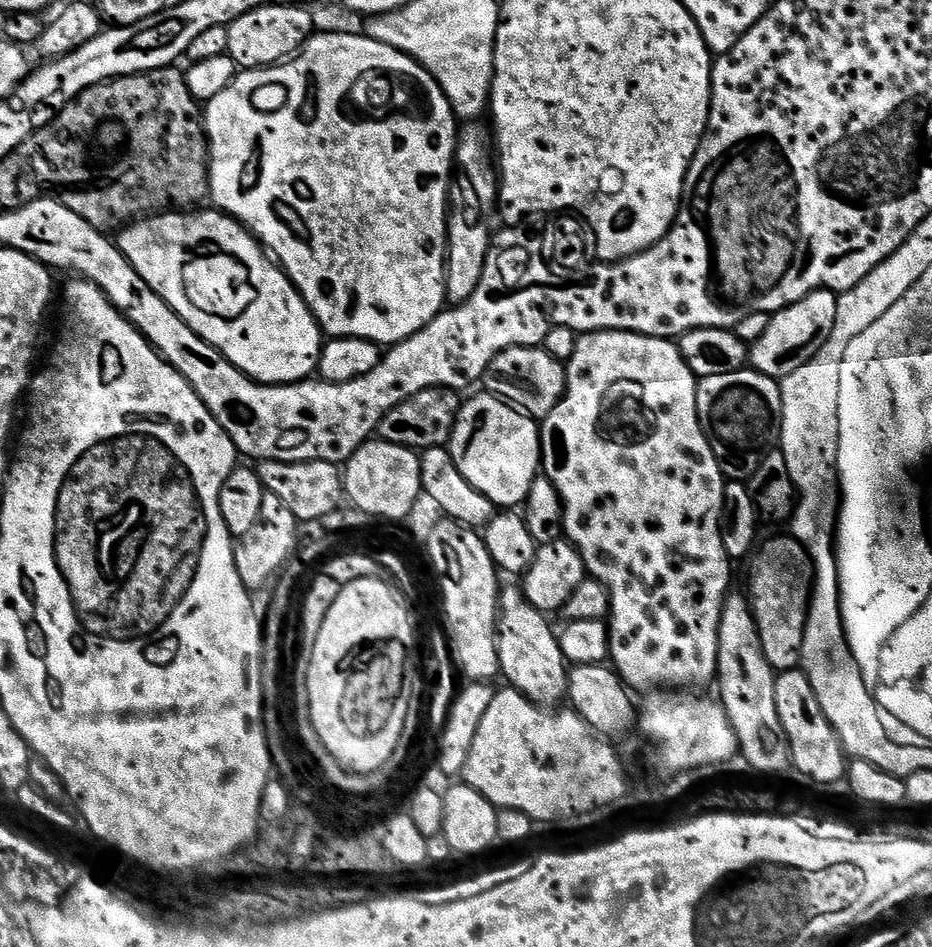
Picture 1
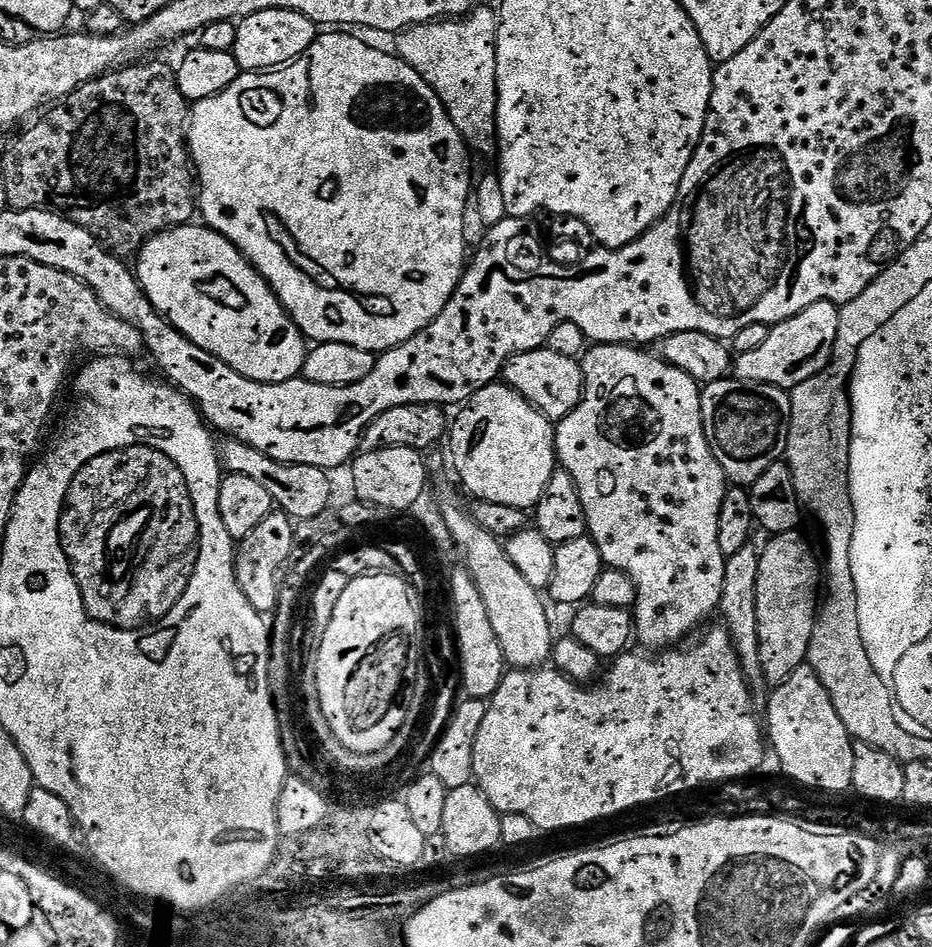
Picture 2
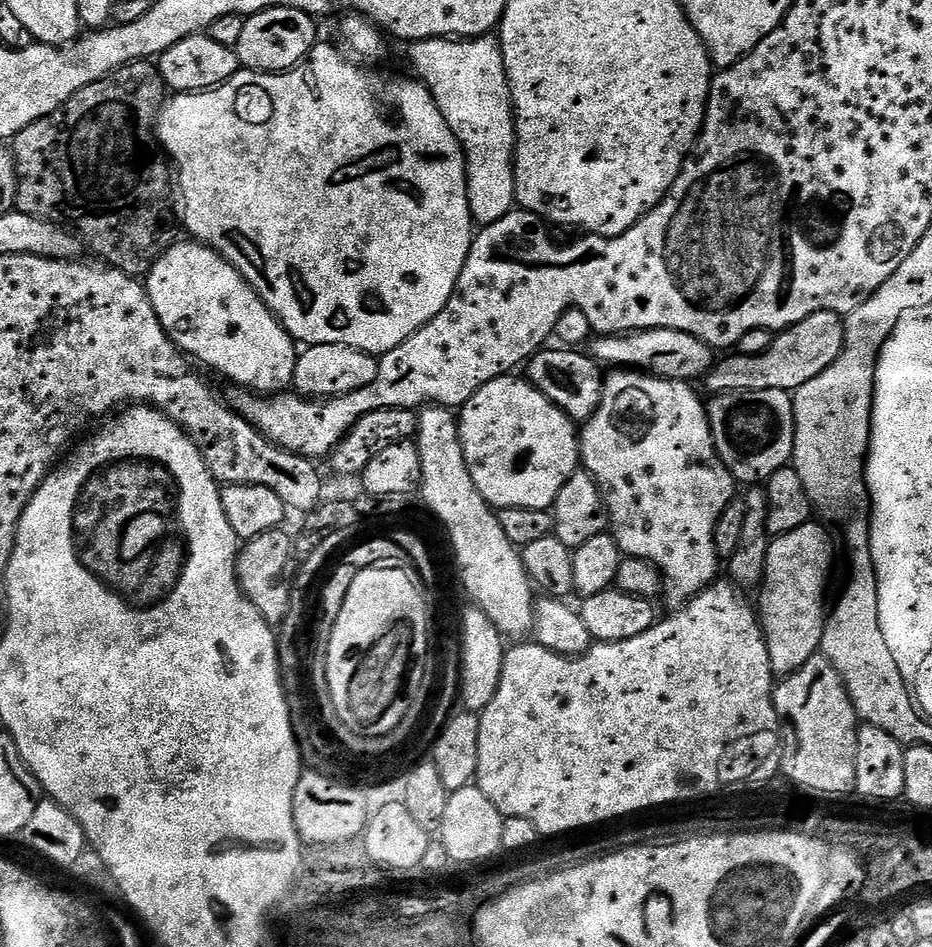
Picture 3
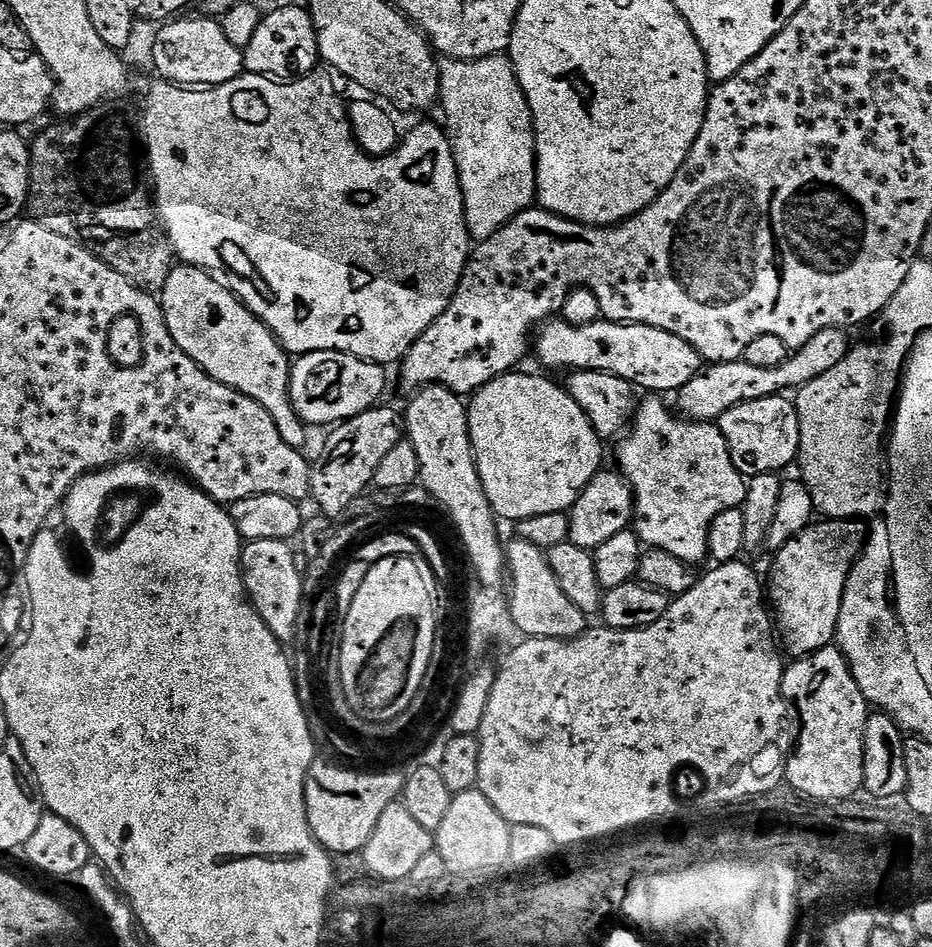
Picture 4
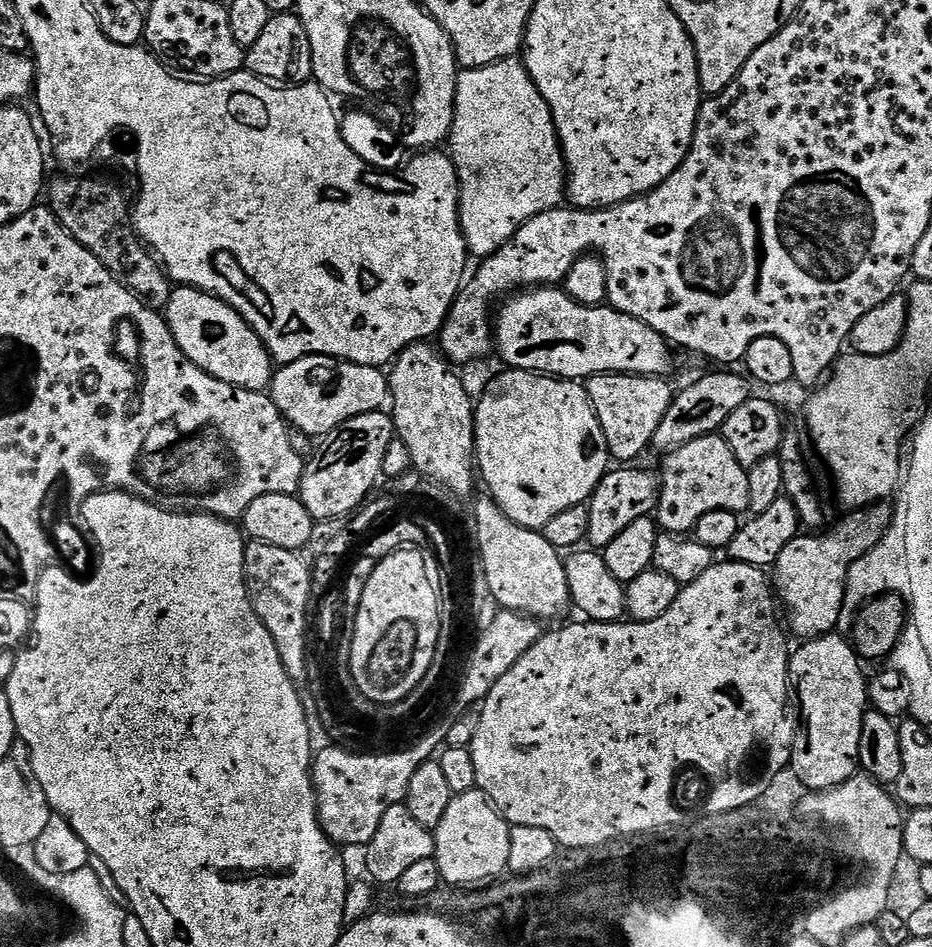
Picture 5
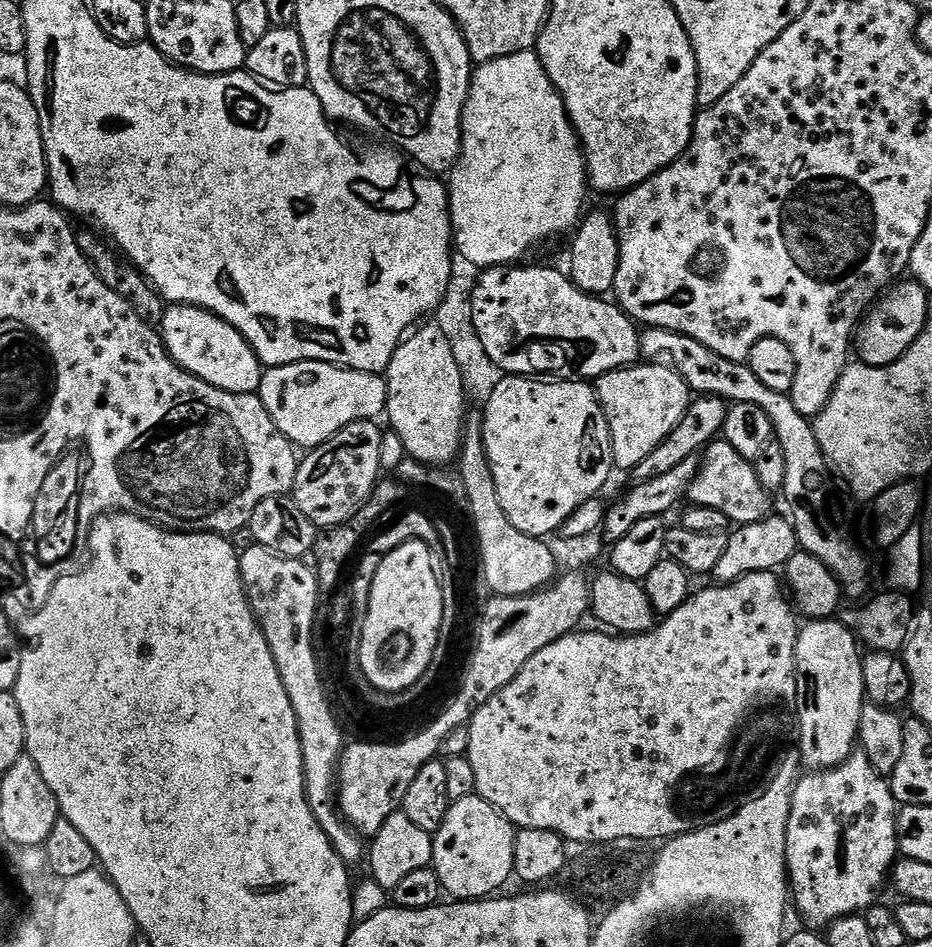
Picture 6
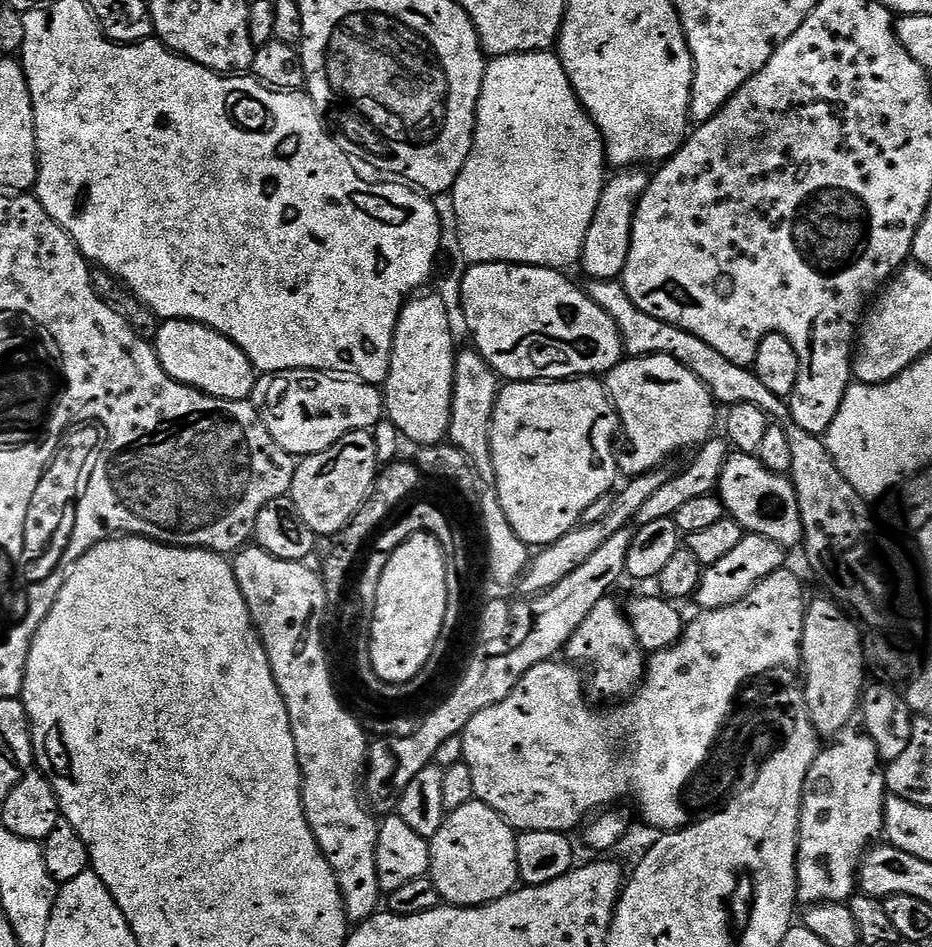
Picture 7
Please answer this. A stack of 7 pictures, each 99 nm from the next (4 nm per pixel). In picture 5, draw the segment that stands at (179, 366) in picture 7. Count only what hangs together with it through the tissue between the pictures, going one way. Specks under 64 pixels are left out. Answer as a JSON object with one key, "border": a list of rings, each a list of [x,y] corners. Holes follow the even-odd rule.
{"border":[[[176,286],[172,289],[172,297],[166,309],[166,319],[178,346],[186,354],[186,358],[190,362],[194,362],[194,366],[206,370],[222,382],[246,390],[263,392],[271,385],[274,375],[274,361],[271,354],[258,338],[256,331],[226,302],[222,302],[216,296],[211,296],[210,293],[197,288]]]}

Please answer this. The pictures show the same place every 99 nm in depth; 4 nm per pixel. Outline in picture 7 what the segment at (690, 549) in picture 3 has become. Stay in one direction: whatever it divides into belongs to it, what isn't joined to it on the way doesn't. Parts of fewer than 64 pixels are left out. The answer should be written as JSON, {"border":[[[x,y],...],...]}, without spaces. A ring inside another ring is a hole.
{"border":[[[733,451],[729,455],[718,485],[718,495],[724,511],[737,520],[745,533],[778,542],[786,550],[799,545],[804,539],[802,514],[798,510],[798,494],[791,479],[779,472],[766,470],[762,462],[751,452]]]}

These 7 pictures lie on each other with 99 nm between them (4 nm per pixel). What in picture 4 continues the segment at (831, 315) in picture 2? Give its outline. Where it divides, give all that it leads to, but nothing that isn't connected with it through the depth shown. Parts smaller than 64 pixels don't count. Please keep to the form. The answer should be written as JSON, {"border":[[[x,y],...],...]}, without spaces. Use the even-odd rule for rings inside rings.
{"border":[[[842,328],[822,330],[818,334],[814,334],[814,338],[810,338],[806,342],[806,346],[795,349],[781,364],[769,368],[750,366],[750,362],[746,362],[743,358],[734,362],[708,364],[697,376],[690,378],[690,382],[686,382],[686,386],[682,386],[680,391],[675,393],[675,411],[685,420],[716,422],[719,421],[722,414],[726,414],[726,410],[730,410],[742,402],[799,390],[804,385],[814,382],[814,378],[826,374],[826,370],[834,370],[834,366],[838,366],[838,362],[842,362],[842,358],[846,358],[850,349],[848,336],[849,333]]]}

